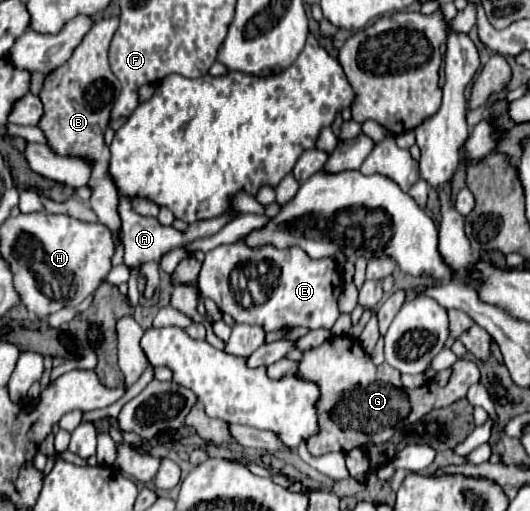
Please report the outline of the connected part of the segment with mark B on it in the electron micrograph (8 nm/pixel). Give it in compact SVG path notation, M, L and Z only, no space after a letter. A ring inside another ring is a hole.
M118 17L100 19L92 25L92 29L84 35L80 45L74 49L70 59L46 75L40 101L44 105L44 115L38 121L48 147L56 155L64 157L80 157L92 165L92 175L88 187L92 189L90 207L98 215L98 221L112 231L114 245L120 245L120 215L118 215L118 189L108 175L110 151L104 143L104 131L108 129L110 111L114 105L114 97L120 93L120 81L110 71L108 65L108 47L118 29Z

